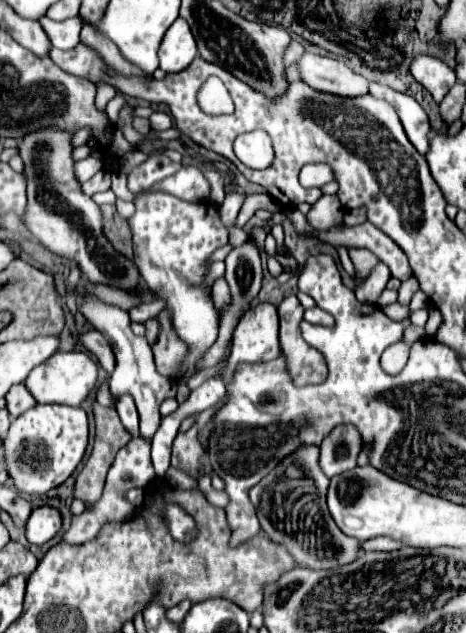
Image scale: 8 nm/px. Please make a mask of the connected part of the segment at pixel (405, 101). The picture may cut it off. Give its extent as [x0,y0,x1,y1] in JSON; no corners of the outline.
[370,84,430,156]

